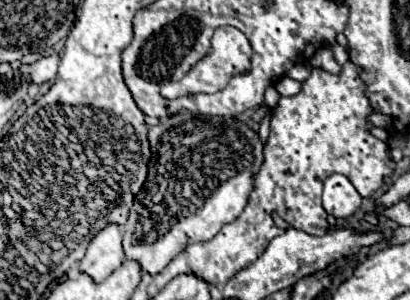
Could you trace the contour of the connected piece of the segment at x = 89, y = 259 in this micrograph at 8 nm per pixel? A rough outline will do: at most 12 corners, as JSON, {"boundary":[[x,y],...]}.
{"boundary":[[117,224],[89,244],[81,270],[105,280],[125,260]]}

